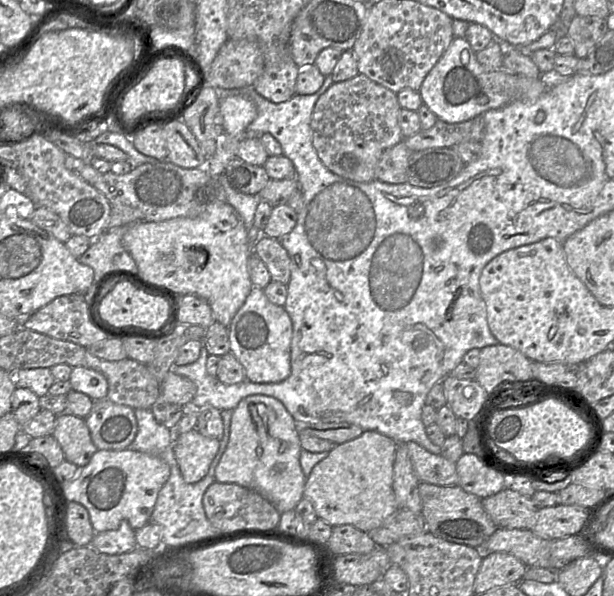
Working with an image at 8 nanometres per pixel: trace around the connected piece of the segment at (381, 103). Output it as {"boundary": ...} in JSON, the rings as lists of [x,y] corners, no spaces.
{"boundary":[[[365,75],[334,83],[319,97],[311,116],[312,143],[319,159],[343,178],[362,183],[375,180],[375,168],[383,152],[403,140],[398,120],[400,110],[397,94]]]}

